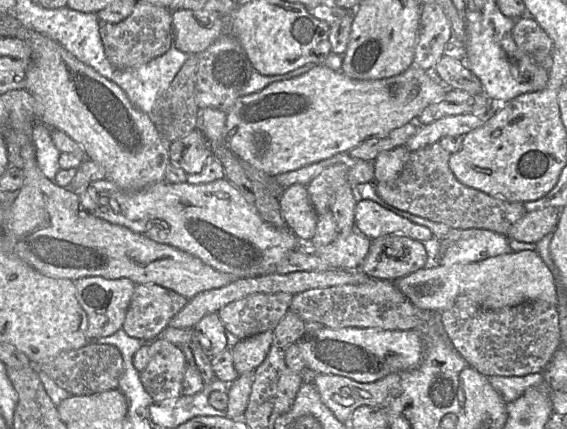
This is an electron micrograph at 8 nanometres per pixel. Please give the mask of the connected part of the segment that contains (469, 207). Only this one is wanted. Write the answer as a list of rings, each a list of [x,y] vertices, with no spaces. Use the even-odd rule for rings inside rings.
[[[438,142],[411,152],[392,183],[375,182],[376,193],[390,206],[453,229],[486,229],[506,236],[510,227],[525,215],[524,204],[495,198],[463,185],[451,172],[449,158],[450,153]]]

